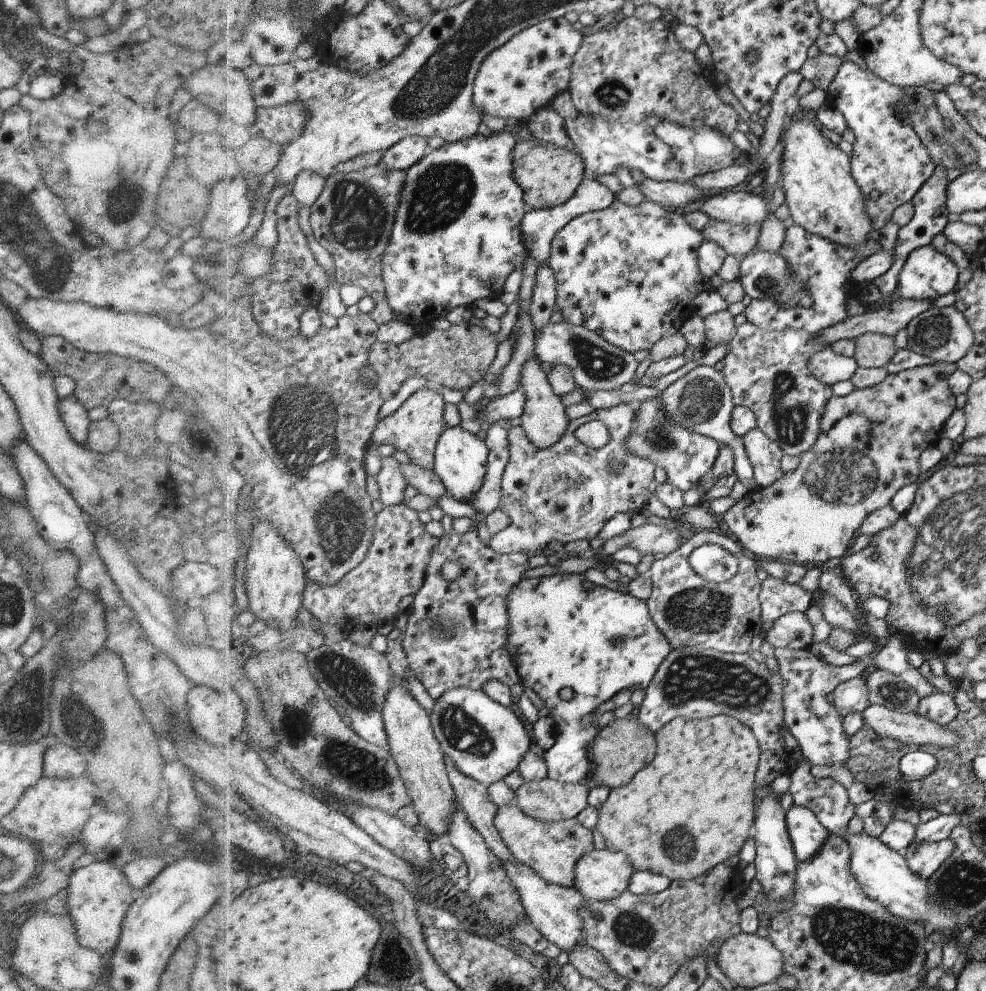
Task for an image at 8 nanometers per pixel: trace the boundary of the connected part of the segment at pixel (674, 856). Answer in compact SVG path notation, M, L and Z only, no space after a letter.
M717 715L702 719L678 717L670 720L670 723L666 724L666 727L663 727L655 736L658 745L655 760L650 766L639 771L626 786L611 789L606 802L598 808L597 830L600 831L606 841L606 849L628 854L636 871L660 874L666 876L671 882L674 880L697 879L698 876L705 875L706 872L720 865L720 862L736 856L740 852L740 848L744 846L744 842L748 840L748 836L750 836L748 832L750 832L752 822L754 822L754 786L752 784L754 784L754 774L757 774L756 768L760 767L761 744L748 725L742 724L741 721L729 715Z

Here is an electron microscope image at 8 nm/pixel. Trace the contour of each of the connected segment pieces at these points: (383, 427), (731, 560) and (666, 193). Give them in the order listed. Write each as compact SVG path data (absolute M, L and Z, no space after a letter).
M424 387L410 396L391 416L385 417L378 423L378 430L374 431L371 444L392 444L399 451L406 452L411 460L428 470L435 470L437 464L437 449L448 427L446 421L446 400L436 390Z
M704 544L689 557L689 564L693 566L698 576L716 583L728 582L738 572L736 554L723 550L716 544Z
M644 179L641 184L636 186L642 191L642 194L649 201L672 208L683 208L686 204L700 198L703 199L706 192L688 183L680 181L655 181Z

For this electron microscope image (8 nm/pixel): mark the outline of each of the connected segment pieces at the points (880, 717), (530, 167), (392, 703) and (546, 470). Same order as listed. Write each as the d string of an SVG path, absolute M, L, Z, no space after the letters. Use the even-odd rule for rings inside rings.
M871 704L862 712L862 718L878 737L886 736L918 749L926 744L950 748L960 742L958 732L950 730L947 725L932 722L917 712L900 713L886 706Z
M534 138L518 140L513 148L513 177L524 189L526 204L531 209L549 209L572 198L584 179L585 163L580 154Z
M397 681L388 694L384 716L394 758L414 800L421 825L446 840L452 816L458 808L458 796L448 772L447 756L434 729L428 710L414 698L411 690Z
M618 404L614 408L594 410L588 416L570 421L568 430L558 440L557 444L550 448L536 448L528 439L525 430L518 426L511 427L508 432L509 460L501 479L501 497L496 500L495 506L508 514L511 524L498 535L494 535L489 546L498 553L509 554L514 552L544 553L547 552L547 544L556 540L567 544L571 541L592 541L608 520L616 514L637 513L646 506L650 496L657 491L655 466L650 460L644 460L634 456L626 448L626 438L630 436L632 422L636 415L636 404ZM590 421L600 421L610 434L610 442L603 448L590 448L582 444L574 435L580 426Z

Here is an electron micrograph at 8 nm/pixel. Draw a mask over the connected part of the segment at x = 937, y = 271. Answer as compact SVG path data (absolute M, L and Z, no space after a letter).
M933 245L914 250L899 274L898 292L902 299L936 300L957 290L958 268Z

